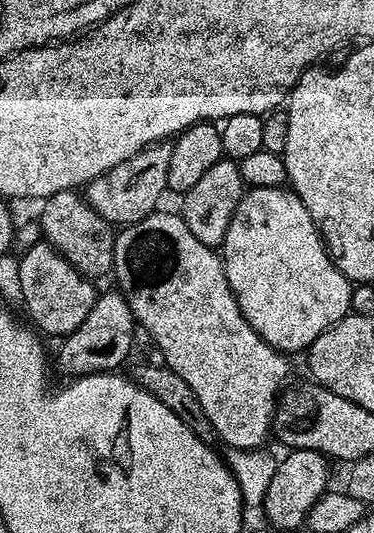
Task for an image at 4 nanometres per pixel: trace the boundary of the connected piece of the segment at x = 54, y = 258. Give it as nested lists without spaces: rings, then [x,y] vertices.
[[[38,241],[26,249],[17,259],[19,265],[20,302],[25,303],[25,311],[30,315],[32,326],[42,336],[70,335],[83,321],[87,321],[87,313],[91,313],[91,305],[95,305],[99,291],[94,280],[87,278],[79,269],[75,269],[50,243]]]

